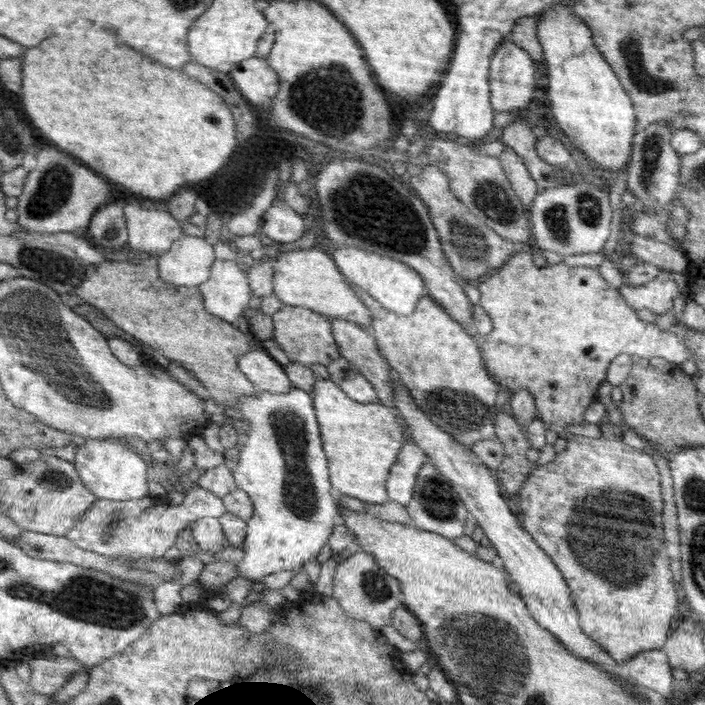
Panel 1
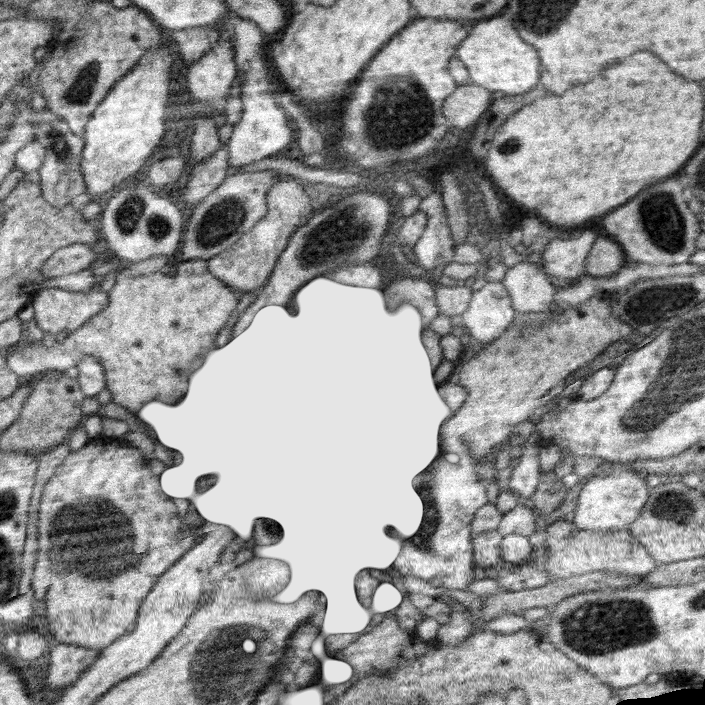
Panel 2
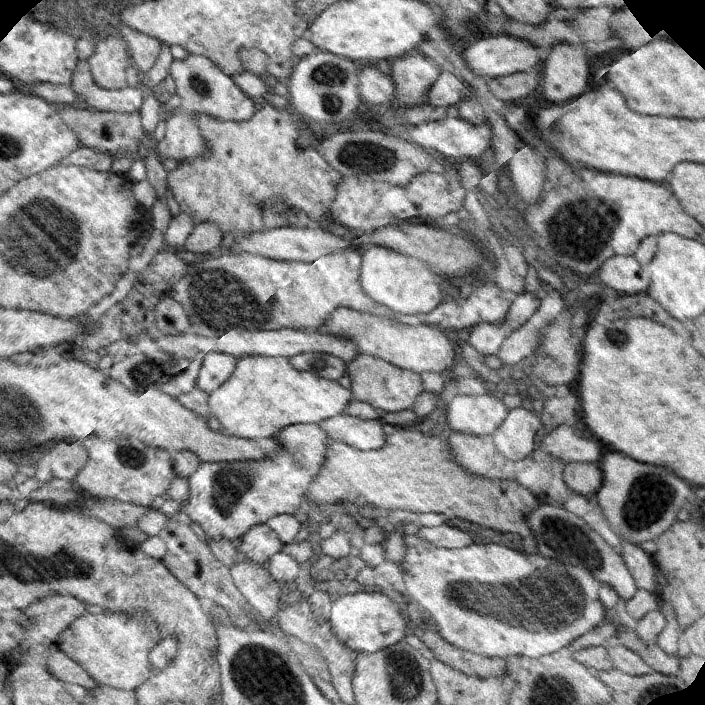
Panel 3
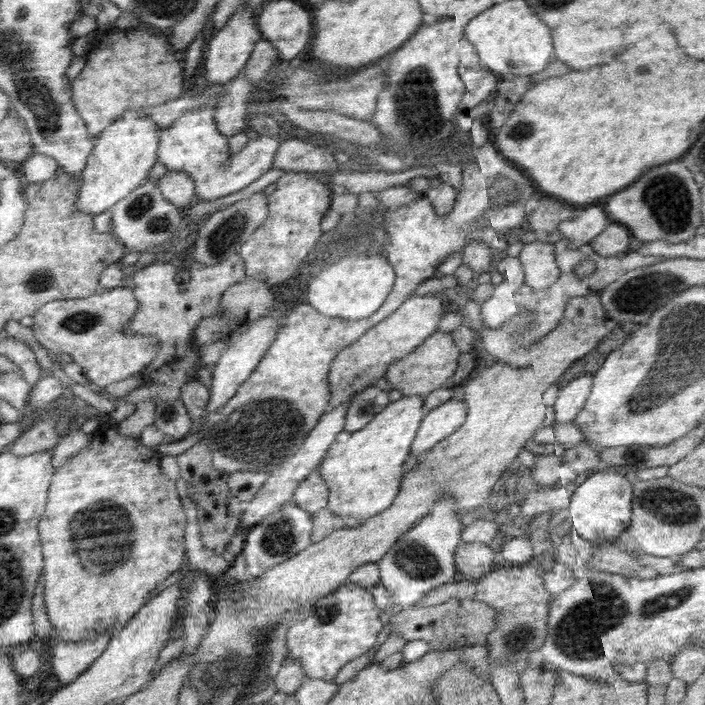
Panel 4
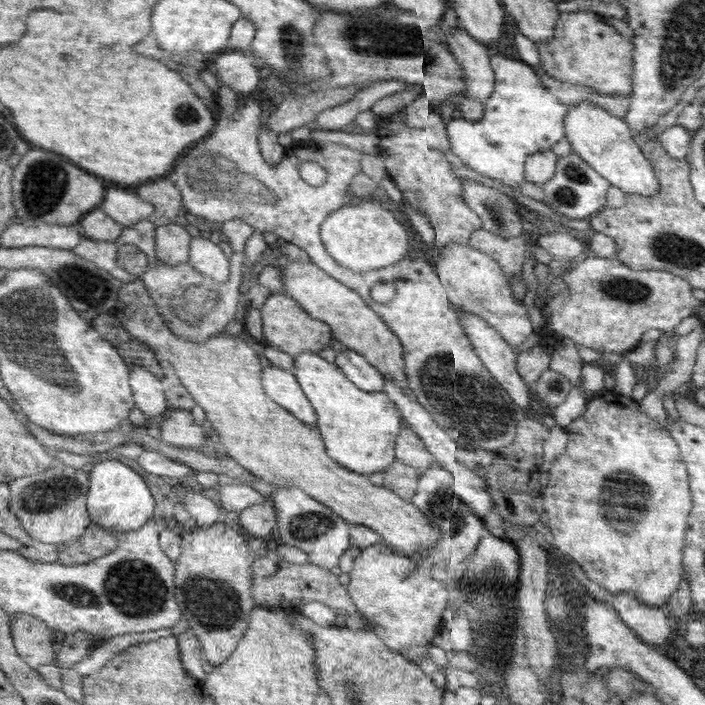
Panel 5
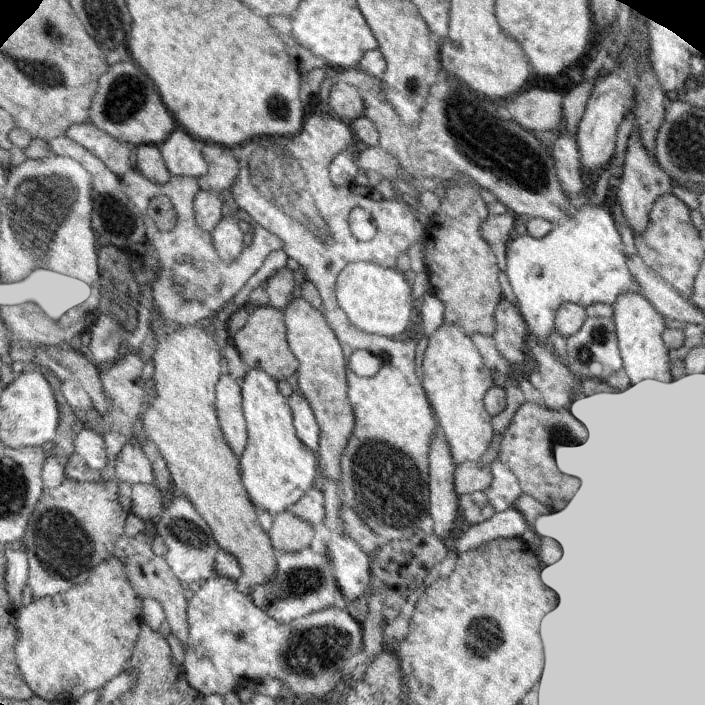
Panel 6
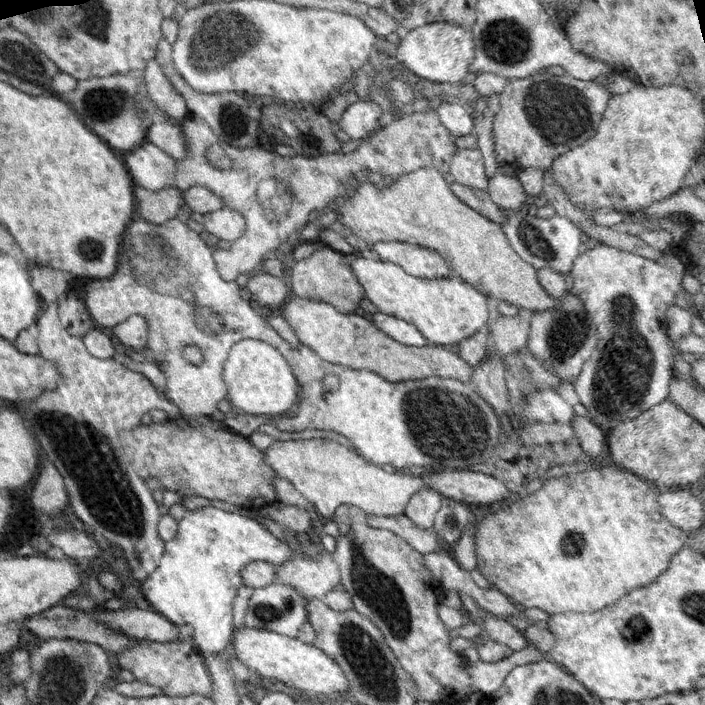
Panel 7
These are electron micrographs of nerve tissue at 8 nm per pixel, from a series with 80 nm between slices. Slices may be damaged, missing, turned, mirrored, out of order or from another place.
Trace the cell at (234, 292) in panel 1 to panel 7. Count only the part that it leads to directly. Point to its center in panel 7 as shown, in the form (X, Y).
(227, 223)

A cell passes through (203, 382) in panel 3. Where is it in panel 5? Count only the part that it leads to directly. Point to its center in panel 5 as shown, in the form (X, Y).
(408, 450)

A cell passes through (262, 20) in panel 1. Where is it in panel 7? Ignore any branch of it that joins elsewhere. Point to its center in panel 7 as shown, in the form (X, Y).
(0, 291)

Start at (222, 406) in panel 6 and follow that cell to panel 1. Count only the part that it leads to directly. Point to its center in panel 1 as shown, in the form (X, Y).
(265, 375)

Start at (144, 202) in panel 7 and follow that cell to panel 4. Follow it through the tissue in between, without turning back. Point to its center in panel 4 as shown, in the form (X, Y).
(545, 221)

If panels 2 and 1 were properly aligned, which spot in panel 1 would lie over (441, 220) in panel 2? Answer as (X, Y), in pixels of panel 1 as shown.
(276, 193)

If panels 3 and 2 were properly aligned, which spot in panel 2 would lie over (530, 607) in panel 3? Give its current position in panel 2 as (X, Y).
(696, 367)

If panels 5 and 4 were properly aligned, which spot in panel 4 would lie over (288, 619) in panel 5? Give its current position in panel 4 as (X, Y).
(440, 657)

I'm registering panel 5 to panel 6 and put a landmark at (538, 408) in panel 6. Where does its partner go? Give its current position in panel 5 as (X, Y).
(558, 264)

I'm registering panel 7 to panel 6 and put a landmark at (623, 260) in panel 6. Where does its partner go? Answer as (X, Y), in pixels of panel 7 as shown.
(188, 619)

